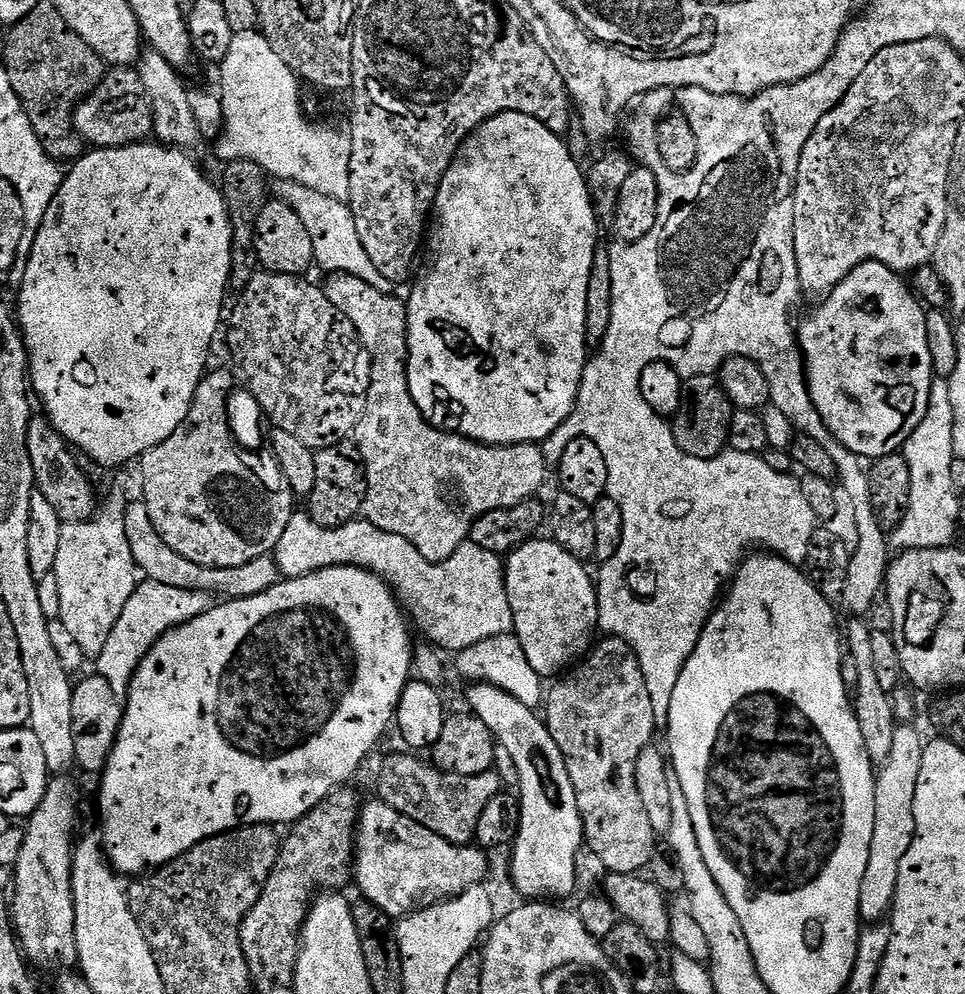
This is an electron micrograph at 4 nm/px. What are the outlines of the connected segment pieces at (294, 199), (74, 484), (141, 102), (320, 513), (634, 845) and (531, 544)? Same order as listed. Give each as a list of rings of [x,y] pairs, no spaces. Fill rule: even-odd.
[[[276,180],[274,184],[275,199],[286,202],[298,218],[310,230],[310,238],[314,242],[314,264],[324,274],[341,272],[354,274],[354,278],[362,278],[362,282],[370,282],[374,290],[392,292],[390,278],[382,278],[378,274],[374,262],[370,262],[370,254],[366,254],[366,246],[362,246],[362,238],[358,238],[358,226],[354,226],[354,214],[345,201],[338,198],[326,198],[326,194],[318,194],[318,190],[310,190],[310,186],[302,186],[293,180]]]
[[[43,414],[33,415],[26,430],[26,450],[30,454],[30,466],[34,466],[35,491],[40,492],[42,498],[46,498],[46,502],[50,502],[50,506],[54,506],[54,514],[58,514],[61,522],[86,523],[97,515],[98,494],[96,496],[91,482],[84,477],[83,470],[76,465],[75,458],[77,459],[77,457],[70,451],[68,441],[58,434],[58,430],[48,421],[47,416]]]
[[[113,67],[91,96],[85,96],[76,106],[74,127],[85,145],[93,149],[121,148],[143,144],[153,135],[152,105],[144,97],[140,74],[135,67]]]
[[[351,439],[341,440],[329,448],[316,452],[314,488],[306,497],[306,511],[314,522],[327,528],[337,528],[361,515],[368,493],[368,479],[360,451]]]
[[[608,636],[604,638],[600,645],[598,644],[591,649],[587,659],[577,663],[563,678],[557,679],[553,683],[557,683],[553,688],[551,685],[550,691],[546,696],[546,708],[548,704],[546,723],[550,734],[554,738],[554,742],[558,742],[558,750],[562,750],[562,758],[566,762],[566,770],[570,774],[570,782],[574,782],[574,794],[578,798],[578,810],[580,811],[582,826],[584,827],[584,843],[586,847],[602,858],[602,862],[605,863],[609,873],[630,876],[643,873],[651,865],[652,855],[658,843],[658,833],[654,830],[654,826],[650,826],[650,818],[646,815],[646,806],[642,806],[642,794],[638,794],[638,782],[636,781],[638,758],[642,754],[642,750],[653,743],[652,735],[658,731],[658,725],[654,718],[650,694],[646,690],[646,678],[642,678],[642,666],[638,666],[638,658],[634,654],[634,650],[626,641],[620,640],[616,636]]]
[[[540,539],[527,540],[507,553],[504,577],[514,635],[522,642],[522,650],[526,650],[526,662],[534,666],[541,678],[556,678],[567,673],[589,651],[600,611],[596,585],[593,577],[588,577],[584,569],[587,567],[555,540]]]

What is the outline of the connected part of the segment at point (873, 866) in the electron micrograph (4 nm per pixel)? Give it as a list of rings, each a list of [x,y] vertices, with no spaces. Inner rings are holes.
[[[912,726],[897,727],[894,742],[890,745],[890,758],[879,765],[874,790],[874,838],[870,838],[870,862],[862,874],[862,890],[858,890],[858,910],[861,921],[872,926],[892,911],[898,866],[914,842],[914,794],[918,794],[918,774],[922,774],[924,744]]]

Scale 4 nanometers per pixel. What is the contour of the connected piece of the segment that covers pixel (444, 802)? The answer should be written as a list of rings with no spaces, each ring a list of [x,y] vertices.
[[[419,755],[388,756],[380,768],[380,781],[376,788],[379,799],[394,810],[422,822],[426,830],[442,834],[455,844],[472,844],[476,839],[478,820],[487,804],[502,792],[500,776],[495,772],[483,772],[473,776],[444,772],[427,759],[419,760]]]

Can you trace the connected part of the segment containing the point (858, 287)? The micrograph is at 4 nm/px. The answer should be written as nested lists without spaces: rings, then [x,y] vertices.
[[[873,260],[858,266],[845,280],[838,282],[838,286],[834,286],[832,291],[817,304],[820,305],[801,324],[800,321],[798,324],[798,343],[800,351],[804,354],[808,393],[811,396],[814,411],[822,416],[822,422],[829,427],[834,437],[846,446],[847,450],[852,451],[865,461],[875,462],[883,456],[900,452],[905,442],[910,438],[910,434],[914,434],[914,430],[918,430],[918,422],[922,422],[922,418],[926,418],[926,410],[930,406],[930,390],[932,389],[934,373],[930,362],[930,342],[926,334],[928,312],[925,305],[921,303],[901,273],[893,272],[891,268]]]

